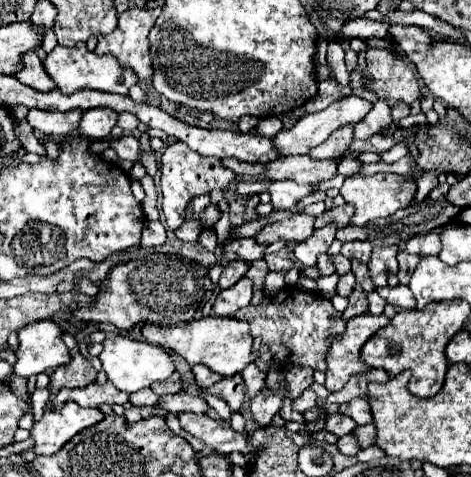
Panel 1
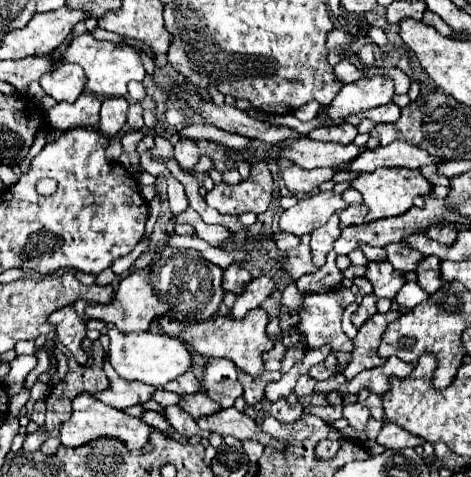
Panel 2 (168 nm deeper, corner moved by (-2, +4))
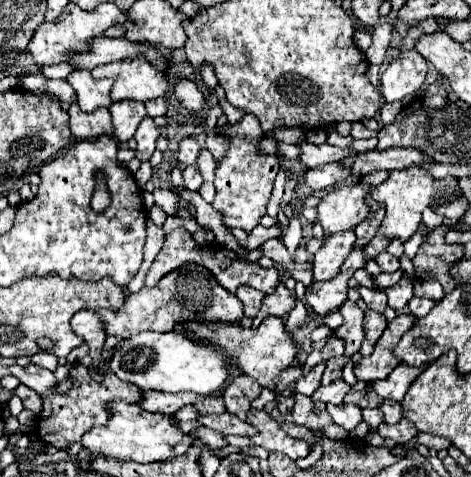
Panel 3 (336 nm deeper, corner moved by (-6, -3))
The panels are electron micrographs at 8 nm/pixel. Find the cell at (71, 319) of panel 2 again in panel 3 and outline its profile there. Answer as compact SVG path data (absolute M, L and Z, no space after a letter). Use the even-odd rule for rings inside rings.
M94 310L76 312L76 316L70 320L70 326L72 326L74 334L84 338L84 342L88 344L88 348L90 348L88 356L94 362L98 362L100 360L100 352L102 352L102 344L106 340L106 332L102 328L102 322L98 320L98 314Z

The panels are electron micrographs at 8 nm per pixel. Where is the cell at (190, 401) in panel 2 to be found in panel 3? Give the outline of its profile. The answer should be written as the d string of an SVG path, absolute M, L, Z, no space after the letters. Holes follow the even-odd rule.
M224 412L224 414L202 414L198 416L198 422L206 428L212 428L224 436L228 434L236 434L236 436L254 436L258 434L258 430L242 420L238 420L236 416Z

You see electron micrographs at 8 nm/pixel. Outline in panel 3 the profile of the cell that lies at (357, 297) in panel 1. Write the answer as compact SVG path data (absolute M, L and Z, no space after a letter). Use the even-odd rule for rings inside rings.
M366 310L366 316L364 316L364 342L362 342L362 348L360 348L362 356L368 356L374 350L374 344L376 344L378 336L382 336L386 324L388 324L388 320L384 318L384 314Z

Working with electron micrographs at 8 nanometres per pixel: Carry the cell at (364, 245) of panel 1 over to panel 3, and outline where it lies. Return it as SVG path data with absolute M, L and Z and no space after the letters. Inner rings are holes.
M386 250L380 252L374 260L376 260L376 264L382 268L382 272L386 272L386 274L394 274L394 272L400 270L400 260L394 258L392 254L388 254Z

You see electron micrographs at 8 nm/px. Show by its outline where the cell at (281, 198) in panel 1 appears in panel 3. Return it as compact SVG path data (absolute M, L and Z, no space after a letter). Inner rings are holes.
M324 164L322 168L310 168L310 170L306 170L304 182L314 192L322 192L322 190L334 188L334 184L346 180L348 176L350 176L348 168L342 168L340 164Z

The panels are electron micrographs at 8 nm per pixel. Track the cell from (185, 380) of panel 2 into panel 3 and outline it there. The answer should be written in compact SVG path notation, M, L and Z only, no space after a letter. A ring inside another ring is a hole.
M206 396L206 398L198 400L194 406L196 406L196 410L200 414L220 414L220 412L226 412L224 402L222 402L220 396Z

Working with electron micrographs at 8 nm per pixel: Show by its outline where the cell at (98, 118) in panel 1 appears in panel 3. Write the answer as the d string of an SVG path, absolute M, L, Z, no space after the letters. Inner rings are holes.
M122 100L122 102L114 102L110 106L110 114L112 114L114 138L118 142L126 142L134 136L140 120L146 116L146 110L144 110L142 102Z

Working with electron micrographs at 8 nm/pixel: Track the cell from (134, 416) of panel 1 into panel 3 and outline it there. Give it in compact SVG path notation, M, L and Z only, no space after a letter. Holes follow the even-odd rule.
M200 426L200 428L196 428L190 434L194 434L194 438L198 438L204 446L208 446L212 450L218 450L218 448L224 448L226 446L224 436L218 434L218 432L214 432L214 430L210 430L210 428L206 428L206 426Z

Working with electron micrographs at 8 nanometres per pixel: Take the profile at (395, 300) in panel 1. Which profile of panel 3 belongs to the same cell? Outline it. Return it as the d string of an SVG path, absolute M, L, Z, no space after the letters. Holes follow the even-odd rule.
M412 298L410 302L408 302L408 308L410 308L410 312L416 316L416 318L422 318L422 316L426 316L430 310L432 310L432 306L434 306L436 302L434 300L428 300L428 298Z

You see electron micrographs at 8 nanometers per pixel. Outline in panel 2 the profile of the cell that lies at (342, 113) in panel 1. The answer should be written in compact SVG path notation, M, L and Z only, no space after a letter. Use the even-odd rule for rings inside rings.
M386 75L362 77L354 83L348 83L334 97L334 103L328 107L330 125L340 125L344 117L380 107L390 103L394 97L394 81Z

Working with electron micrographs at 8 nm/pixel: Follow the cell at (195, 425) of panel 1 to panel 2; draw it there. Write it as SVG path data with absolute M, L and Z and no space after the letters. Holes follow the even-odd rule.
M222 409L222 413L216 413L214 417L198 419L198 425L202 429L208 429L212 433L218 433L222 437L232 435L236 439L256 439L264 446L273 446L277 450L284 450L286 445L280 443L269 434L264 433L254 419L250 419L246 413L240 413L238 409Z

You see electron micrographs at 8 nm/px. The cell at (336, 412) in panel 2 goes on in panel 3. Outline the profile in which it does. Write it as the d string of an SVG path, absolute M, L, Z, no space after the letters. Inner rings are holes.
M328 404L326 410L332 416L332 420L338 426L342 426L344 430L352 430L352 428L356 428L358 422L362 422L362 414L360 414L358 406L352 406L352 404L348 404L348 406L346 404L340 404L340 406Z

